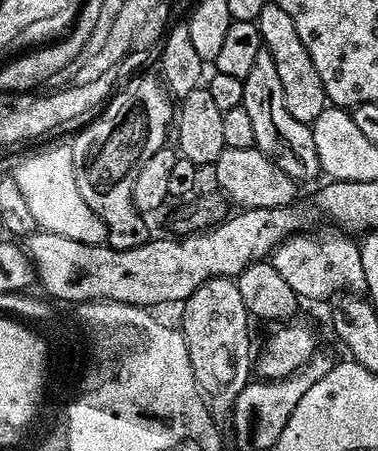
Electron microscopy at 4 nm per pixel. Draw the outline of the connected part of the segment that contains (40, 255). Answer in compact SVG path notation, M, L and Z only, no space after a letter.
M291 205L288 207L247 207L239 210L237 213L239 215L231 214L229 217L223 219L222 222L214 224L213 227L207 227L204 231L196 231L183 234L181 237L174 237L178 239L157 239L157 237L154 237L136 249L124 249L123 251L100 243L81 243L72 237L64 237L63 235L52 233L51 231L38 229L34 234L24 239L24 250L26 256L30 258L30 264L34 266L37 282L40 284L40 287L42 283L43 289L48 293L46 295L49 296L51 300L57 301L56 299L63 299L66 303L74 303L73 305L81 305L95 301L109 301L111 303L127 303L128 305L136 305L137 307L155 309L154 307L160 306L161 303L181 304L189 295L194 293L200 285L204 285L204 281L208 281L209 279L229 279L231 277L237 277L245 267L252 265L258 260L265 260L267 256L273 252L274 248L277 247L278 244L284 242L287 237L299 234L299 232L305 228L302 226L306 223L306 215L298 208L298 205Z

